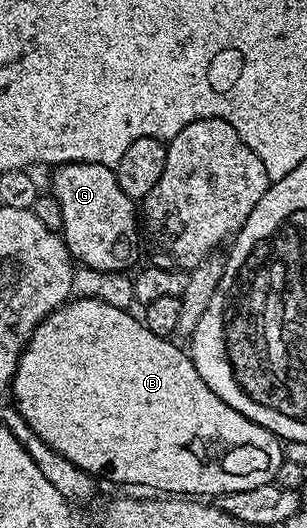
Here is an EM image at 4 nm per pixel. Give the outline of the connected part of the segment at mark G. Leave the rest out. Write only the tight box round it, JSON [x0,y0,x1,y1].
[50,162,142,272]

